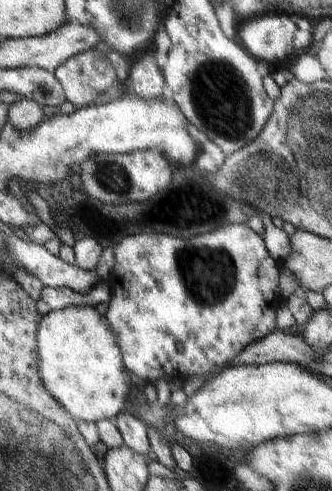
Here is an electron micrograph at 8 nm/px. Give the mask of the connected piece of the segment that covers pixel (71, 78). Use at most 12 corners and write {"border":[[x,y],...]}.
{"border":[[95,48],[53,74],[76,109],[95,105],[117,82]]}

